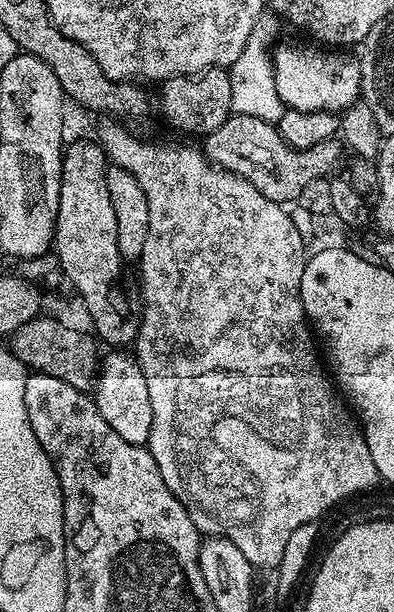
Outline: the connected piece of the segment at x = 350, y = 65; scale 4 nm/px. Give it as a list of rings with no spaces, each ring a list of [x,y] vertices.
[[[286,43],[283,47],[275,46],[272,51],[272,60],[274,62],[274,81],[276,83],[276,93],[280,95],[280,101],[291,111],[329,111],[331,113],[341,113],[345,111],[347,107],[354,105],[359,102],[362,94],[362,74],[358,68],[357,58],[350,53],[343,53],[338,49],[323,49],[318,45],[310,45],[314,47],[305,47],[302,43]]]

